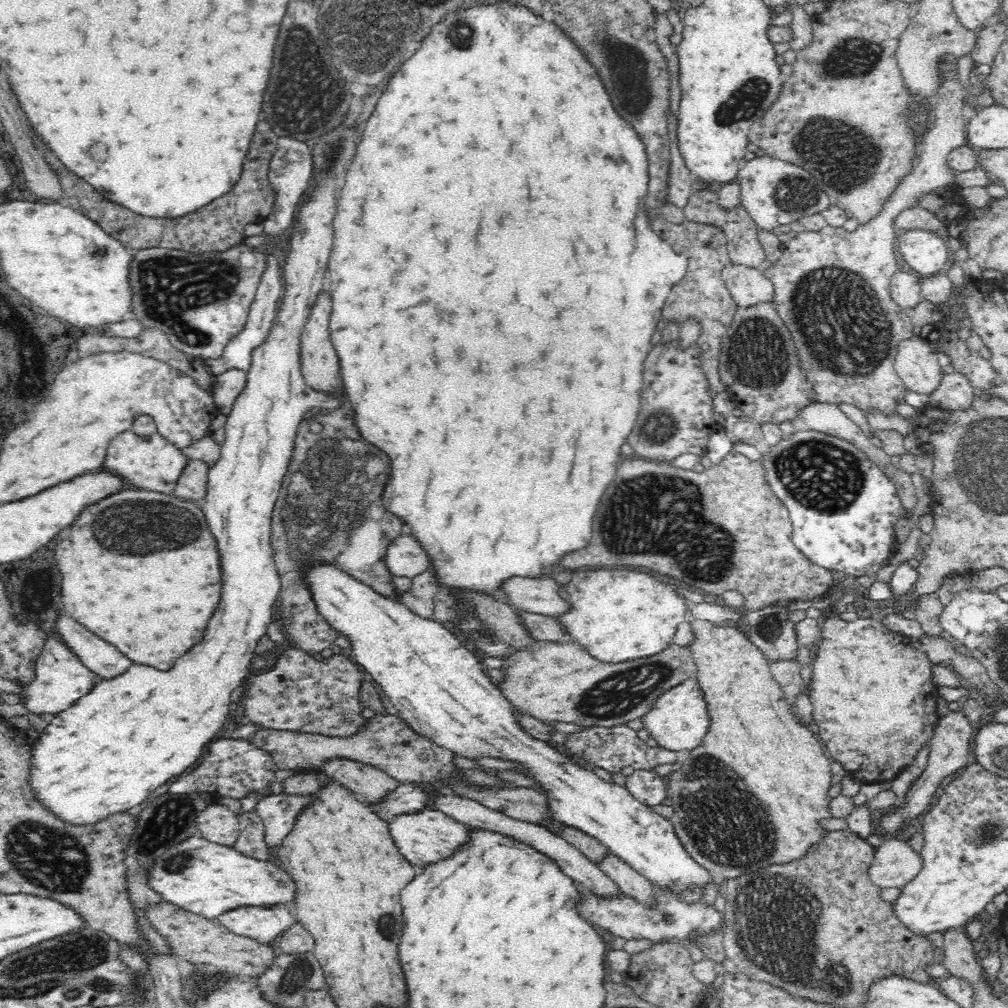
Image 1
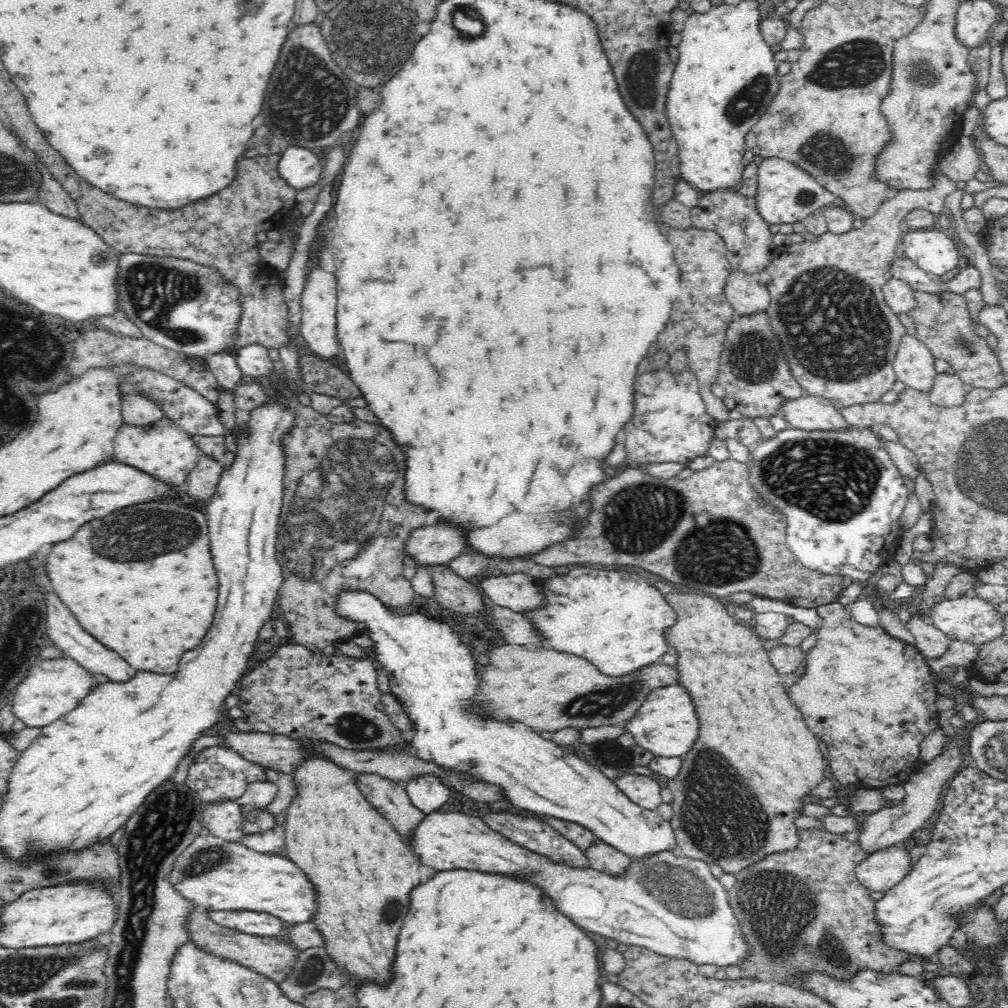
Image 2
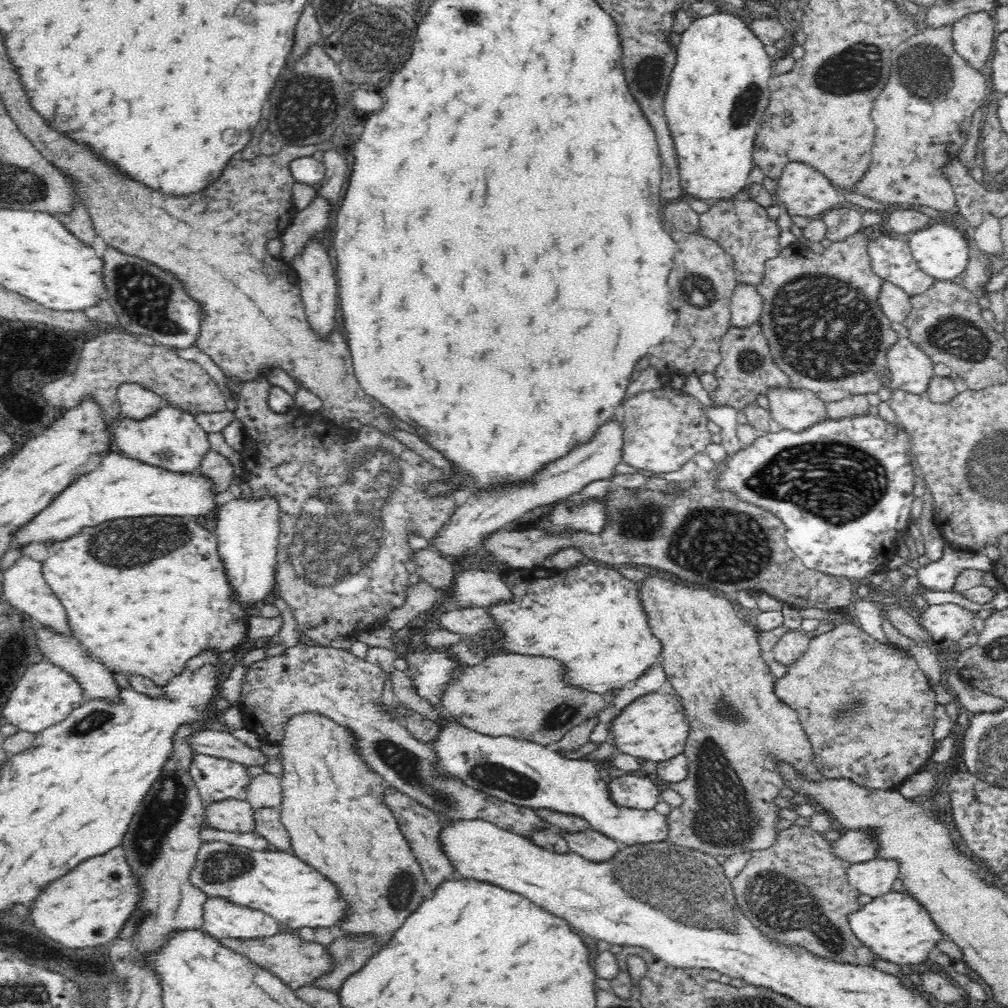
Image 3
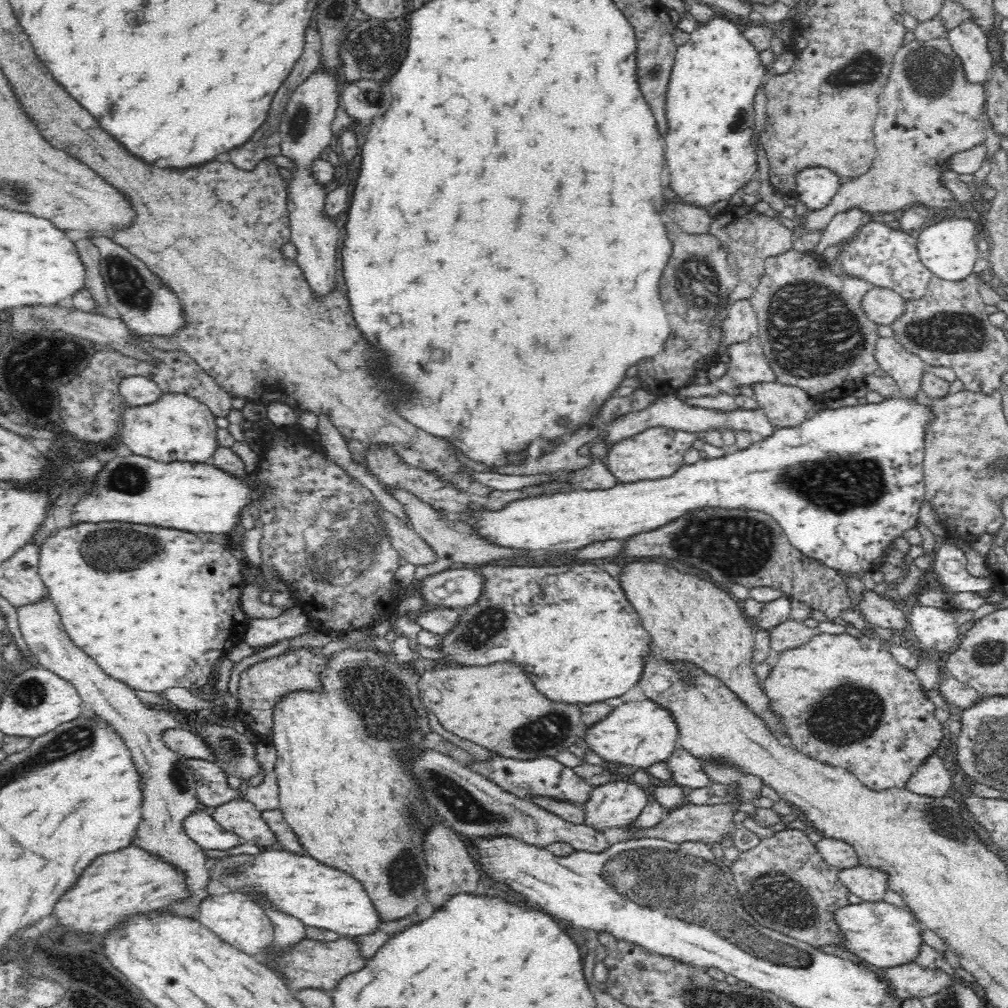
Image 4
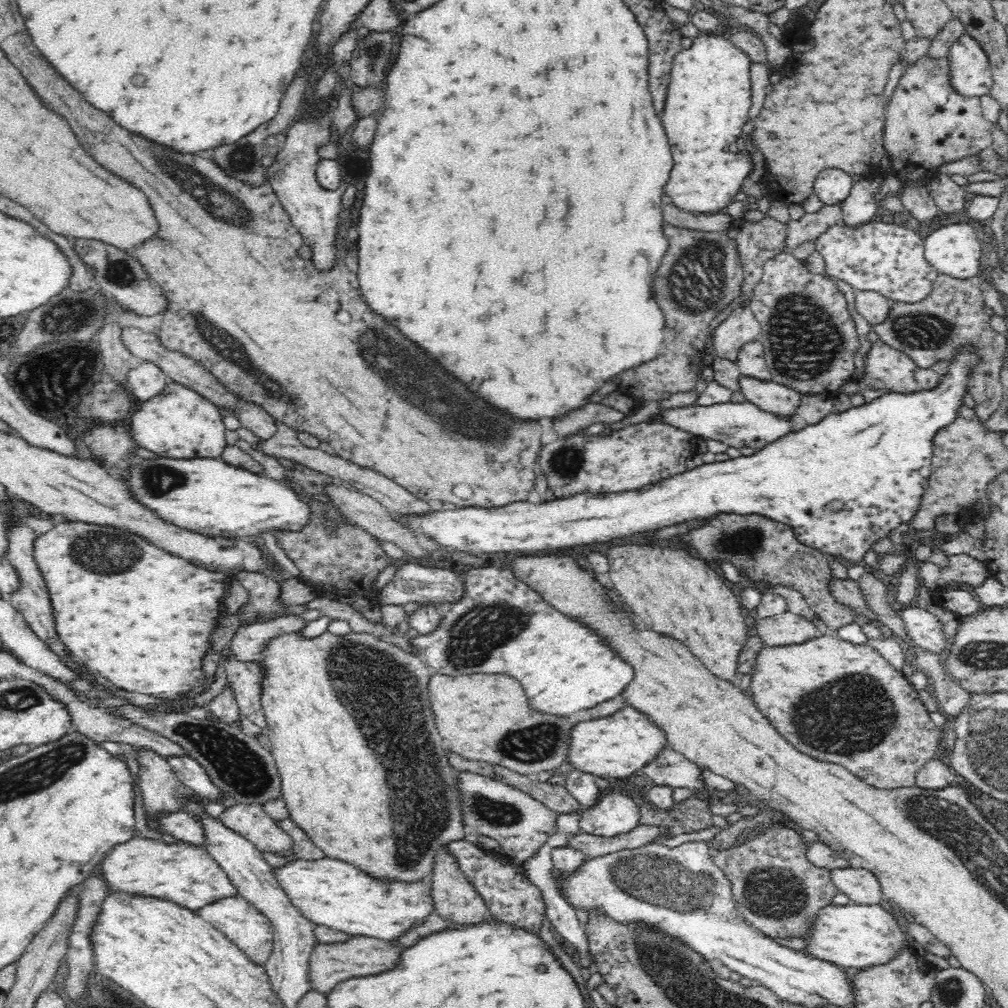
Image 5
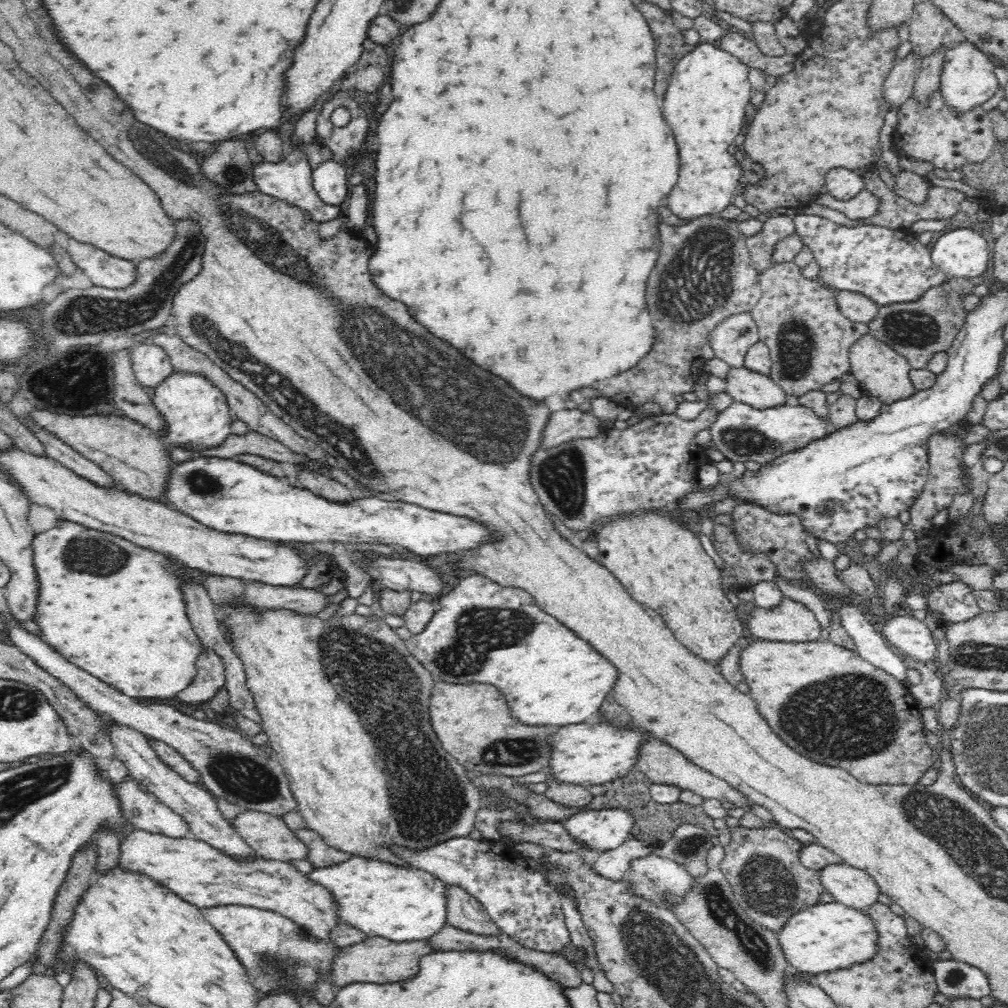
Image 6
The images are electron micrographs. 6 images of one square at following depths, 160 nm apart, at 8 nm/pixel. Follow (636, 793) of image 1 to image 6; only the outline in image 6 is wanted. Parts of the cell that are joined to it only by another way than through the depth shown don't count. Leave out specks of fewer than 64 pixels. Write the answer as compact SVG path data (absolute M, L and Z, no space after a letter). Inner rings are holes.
M602 808L576 813L562 824L572 837L586 843L595 852L602 853L630 838L635 820L630 809Z

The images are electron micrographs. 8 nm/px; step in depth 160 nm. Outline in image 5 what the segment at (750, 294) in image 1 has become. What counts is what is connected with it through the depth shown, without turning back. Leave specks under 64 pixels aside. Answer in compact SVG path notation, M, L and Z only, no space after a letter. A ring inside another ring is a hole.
M747 304L738 305L714 330L714 349L719 357L736 362L739 348L756 341L761 324Z

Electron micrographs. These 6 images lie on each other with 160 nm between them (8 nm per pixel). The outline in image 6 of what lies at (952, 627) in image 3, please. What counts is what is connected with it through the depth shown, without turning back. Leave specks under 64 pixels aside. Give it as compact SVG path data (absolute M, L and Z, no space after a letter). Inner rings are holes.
M912 614L898 615L884 623L881 633L897 652L933 665L937 648L934 635Z

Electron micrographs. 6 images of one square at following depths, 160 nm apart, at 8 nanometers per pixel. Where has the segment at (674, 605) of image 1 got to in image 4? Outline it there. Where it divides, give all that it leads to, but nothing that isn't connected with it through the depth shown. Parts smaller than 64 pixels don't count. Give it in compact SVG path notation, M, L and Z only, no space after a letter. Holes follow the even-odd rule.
M574 564L559 566L492 566L480 567L486 577L485 592L480 600L460 609L458 626L444 635L442 650L447 662L462 665L488 664L496 660L520 662L532 672L534 682L552 700L590 704L622 696L640 680L646 656L652 652L652 638L628 602L620 579L612 577L602 566Z

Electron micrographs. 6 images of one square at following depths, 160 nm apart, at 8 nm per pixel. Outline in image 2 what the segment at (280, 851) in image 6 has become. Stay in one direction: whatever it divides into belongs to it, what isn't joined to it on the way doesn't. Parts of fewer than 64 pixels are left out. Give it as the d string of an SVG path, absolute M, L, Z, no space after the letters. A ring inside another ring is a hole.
M233 800L205 805L201 823L210 835L222 840L239 842L245 836L242 830L242 812Z

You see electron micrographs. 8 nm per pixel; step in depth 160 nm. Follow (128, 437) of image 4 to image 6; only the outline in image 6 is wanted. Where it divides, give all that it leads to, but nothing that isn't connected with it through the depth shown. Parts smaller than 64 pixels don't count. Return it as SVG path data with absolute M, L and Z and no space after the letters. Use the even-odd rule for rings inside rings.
M173 372L151 391L150 397L161 416L161 422L165 424L163 433L156 434L163 446L184 448L198 455L218 448L231 434L232 421L225 398L220 394L219 388L212 386L210 380L197 374Z

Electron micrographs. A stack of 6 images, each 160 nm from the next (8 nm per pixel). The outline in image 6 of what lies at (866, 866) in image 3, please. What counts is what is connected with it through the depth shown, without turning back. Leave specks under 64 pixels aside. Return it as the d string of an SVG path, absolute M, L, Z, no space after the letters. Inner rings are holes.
M830 864L820 870L820 880L834 900L863 909L878 903L880 887L873 876L848 864Z

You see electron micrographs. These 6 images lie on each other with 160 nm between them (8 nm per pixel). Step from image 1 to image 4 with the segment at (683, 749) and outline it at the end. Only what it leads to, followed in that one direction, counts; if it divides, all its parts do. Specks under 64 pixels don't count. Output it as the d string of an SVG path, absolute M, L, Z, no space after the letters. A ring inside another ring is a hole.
M654 699L628 701L616 707L606 718L586 728L582 737L586 746L600 758L646 770L652 764L665 762L679 748L680 730L672 714Z

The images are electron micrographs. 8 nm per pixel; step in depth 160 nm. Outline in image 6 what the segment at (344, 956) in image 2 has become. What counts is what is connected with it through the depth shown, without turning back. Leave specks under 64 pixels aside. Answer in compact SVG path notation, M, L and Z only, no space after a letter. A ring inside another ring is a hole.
M239 599L230 601L229 606L220 606L218 616L224 619L228 629L232 631L232 648L244 661L246 682L262 717L260 726L263 733L268 736L267 744L276 752L277 759L282 765L291 793L294 795L295 810L305 820L306 826L321 836L327 846L350 854L352 857L379 860L379 862L387 862L398 868L411 868L413 866L410 866L404 857L400 857L394 851L394 846L405 848L409 852L422 852L422 850L438 846L445 840L468 837L475 827L476 812L482 808L481 789L476 787L467 774L464 774L464 766L460 766L458 760L454 756L450 756L442 748L440 740L434 736L434 728L430 722L430 704L428 704L430 688L432 688L432 674L407 651L405 644L402 644L392 634L392 628L390 628L390 640L386 644L378 640L378 636L380 636L378 634L379 623L374 621L374 617L354 613L344 616L333 615L329 620L318 620L311 615L300 616L289 610L268 610L262 614L255 614L255 612L249 612L249 608L245 610L245 606L239 604ZM338 692L340 692L340 698L338 698ZM366 708L368 708L368 714L360 716L360 712L364 712ZM376 708L378 708L378 718L376 718ZM372 718L376 718L378 722L372 722ZM368 722L372 722L372 724L368 724ZM386 762L390 764L390 792L386 786L388 782L386 782L386 772L384 772ZM396 774L402 780L396 780ZM390 800L392 800L392 810L390 810Z

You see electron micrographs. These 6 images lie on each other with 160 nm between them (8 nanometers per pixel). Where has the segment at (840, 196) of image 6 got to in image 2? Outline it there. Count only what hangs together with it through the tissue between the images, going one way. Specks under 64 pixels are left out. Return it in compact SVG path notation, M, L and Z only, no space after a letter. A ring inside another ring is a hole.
M763 157L756 172L758 172L758 188L753 199L758 214L769 225L800 222L806 216L822 211L836 199L836 196L824 188L811 174L787 160Z

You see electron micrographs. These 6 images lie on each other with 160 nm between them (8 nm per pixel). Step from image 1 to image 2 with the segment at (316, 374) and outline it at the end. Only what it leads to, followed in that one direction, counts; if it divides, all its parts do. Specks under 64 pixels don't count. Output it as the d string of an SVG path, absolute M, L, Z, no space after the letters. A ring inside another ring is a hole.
M318 266L312 274L307 273L304 292L301 296L301 323L299 336L303 338L307 350L311 356L322 358L326 362L332 362L340 356L338 340L336 340L336 290L334 290L334 274L328 274Z

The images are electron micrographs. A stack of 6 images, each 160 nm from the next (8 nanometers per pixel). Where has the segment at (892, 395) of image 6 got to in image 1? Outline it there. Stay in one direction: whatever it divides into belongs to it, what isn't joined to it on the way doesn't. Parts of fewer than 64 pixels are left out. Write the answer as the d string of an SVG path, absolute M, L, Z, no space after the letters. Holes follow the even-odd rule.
M928 339L901 341L892 365L906 388L929 396L940 386L943 374L937 352L937 346Z

